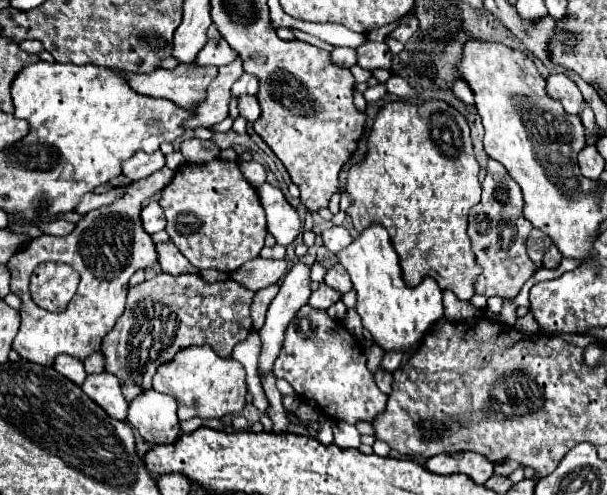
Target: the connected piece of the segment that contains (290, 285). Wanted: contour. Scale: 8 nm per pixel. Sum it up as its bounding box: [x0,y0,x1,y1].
[259,263,311,373]

